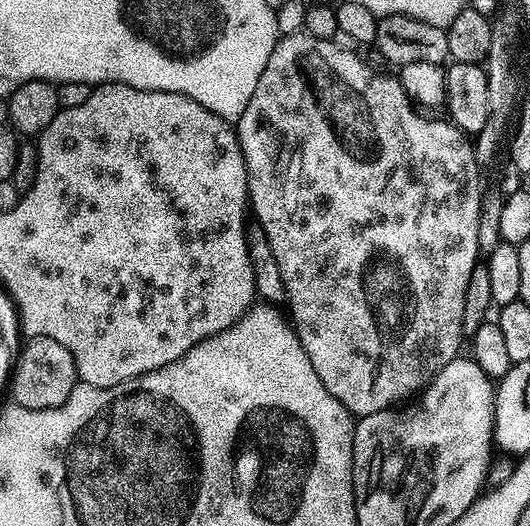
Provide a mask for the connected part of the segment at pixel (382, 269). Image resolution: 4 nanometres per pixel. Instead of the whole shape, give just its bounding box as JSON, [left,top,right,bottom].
[234,31,482,418]

